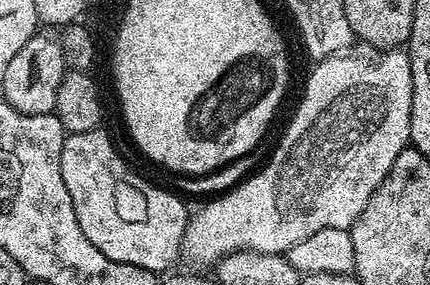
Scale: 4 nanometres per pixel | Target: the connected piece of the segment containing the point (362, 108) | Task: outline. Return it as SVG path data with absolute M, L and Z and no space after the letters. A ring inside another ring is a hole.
M355 43L350 49L324 57L318 63L307 77L303 102L296 107L287 134L280 139L271 162L246 176L234 188L208 200L211 202L188 220L184 248L189 260L214 266L230 253L240 251L286 254L301 239L309 239L309 235L325 227L350 229L393 167L397 155L408 148L413 75L411 58L402 48L378 49L376 45Z

